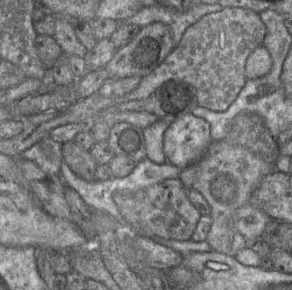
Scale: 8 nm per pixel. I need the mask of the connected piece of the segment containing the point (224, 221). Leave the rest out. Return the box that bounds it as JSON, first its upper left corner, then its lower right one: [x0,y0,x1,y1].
[178,140,275,257]

